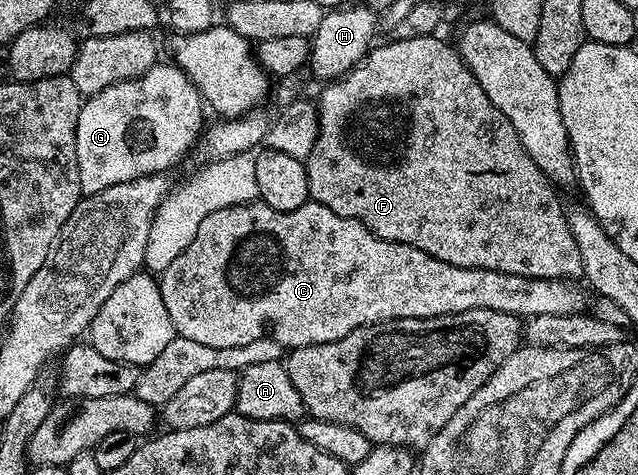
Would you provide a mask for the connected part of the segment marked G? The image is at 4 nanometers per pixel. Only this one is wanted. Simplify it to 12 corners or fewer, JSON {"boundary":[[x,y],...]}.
{"boundary":[[174,63],[86,98],[83,193],[166,174],[205,102]]}

